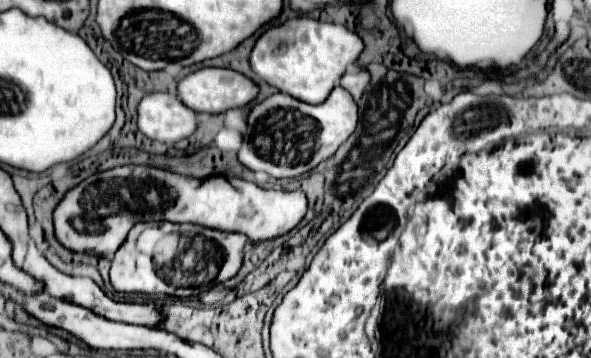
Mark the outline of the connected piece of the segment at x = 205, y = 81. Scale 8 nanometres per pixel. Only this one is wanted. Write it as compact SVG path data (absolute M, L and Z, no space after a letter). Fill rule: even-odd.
M201 68L189 76L185 76L179 86L177 86L179 98L193 108L195 112L209 112L209 114L219 114L219 112L227 112L231 108L241 108L247 106L249 102L253 102L259 94L259 86L249 80L247 76L235 72L235 70L227 70L227 68Z

